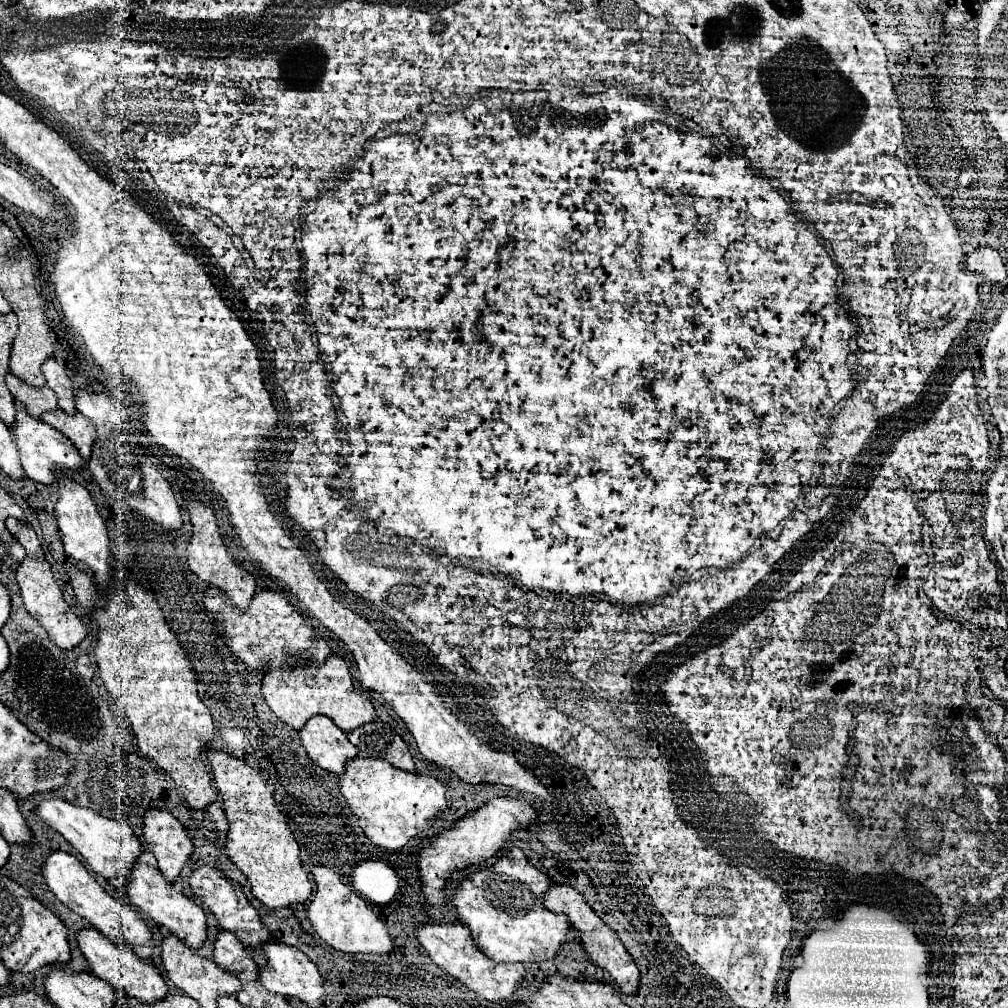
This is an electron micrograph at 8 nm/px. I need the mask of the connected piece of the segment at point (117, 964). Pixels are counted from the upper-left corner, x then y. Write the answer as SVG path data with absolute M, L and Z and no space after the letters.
M94 927L76 931L76 941L78 941L78 947L80 947L82 955L86 957L88 965L90 965L90 971L96 977L108 981L112 987L124 991L126 995L130 995L130 997L134 997L134 999L138 999L142 1003L154 1003L154 1001L160 1001L160 999L166 997L168 985L164 983L160 969L154 967L150 961L140 959L130 949L112 943L108 937L100 935L100 931L96 931Z

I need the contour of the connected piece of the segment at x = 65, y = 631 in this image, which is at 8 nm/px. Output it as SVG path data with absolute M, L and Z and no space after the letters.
M10 517L6 521L6 527L8 531L12 533L12 537L18 539L18 543L26 549L26 559L20 563L18 567L18 573L16 573L16 581L20 585L20 593L22 593L22 599L24 599L24 605L26 605L26 611L46 629L48 637L64 651L70 651L74 649L84 637L86 637L86 627L82 625L82 621L72 613L72 609L66 605L64 601L64 595L54 579L54 573L50 569L50 563L46 561L44 557L44 551L40 547L40 541L34 533L32 527L16 521L14 517Z

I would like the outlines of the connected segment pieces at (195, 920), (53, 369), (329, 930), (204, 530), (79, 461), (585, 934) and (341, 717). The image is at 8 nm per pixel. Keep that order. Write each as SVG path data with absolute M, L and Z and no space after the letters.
M138 861L132 867L132 871L130 871L130 878L125 889L127 899L134 907L138 907L142 913L146 913L150 919L154 919L158 925L164 925L176 937L180 937L184 941L184 945L188 945L192 949L202 947L202 943L206 941L206 915L204 915L202 907L196 905L184 893L176 891L164 879L164 875L158 869L154 869L150 865Z
M50 357L50 359L46 359L42 363L42 373L44 373L46 381L48 381L48 387L52 387L56 397L58 397L60 409L64 409L68 415L74 415L76 413L74 389L72 389L72 381L68 379L62 365L54 357Z
M314 867L312 875L316 883L316 895L308 907L308 917L314 931L324 941L328 941L334 949L344 949L350 945L350 951L364 953L390 953L394 949L386 923L372 911L362 895L352 891L350 885L344 885L340 877L328 867Z
M189 503L188 513L190 513L190 521L192 521L192 541L188 543L188 565L190 569L194 569L194 573L202 579L202 581L210 581L212 585L218 585L240 609L248 609L250 601L254 597L254 577L244 573L238 567L230 567L228 569L228 559L224 559L224 539L228 539L232 533L224 533L218 529L218 519L214 513L216 503L210 503L208 507L202 507L200 503Z
M16 401L16 427L12 429L12 435L14 435L14 441L20 451L22 467L26 471L26 475L36 483L50 485L56 479L56 471L78 471L86 463L68 437L64 437L60 431L46 425L44 421L28 415L20 401Z
M552 885L548 889L548 893L544 895L544 905L550 911L554 911L554 913L568 915L572 927L576 927L580 931L580 939L582 939L582 945L584 945L590 961L600 965L602 969L606 969L612 975L612 979L618 983L622 993L634 993L638 989L638 985L640 985L640 971L638 971L632 955L622 945L622 941L618 939L616 931L610 929L598 915L594 915L594 909L586 903L582 893L578 893L570 885Z
M330 655L322 667L296 667L292 671L268 671L262 683L264 697L272 711L284 713L290 707L296 725L306 725L314 715L330 717L342 731L354 731L360 725L376 719L376 709L364 695L354 691L350 669L340 655Z

